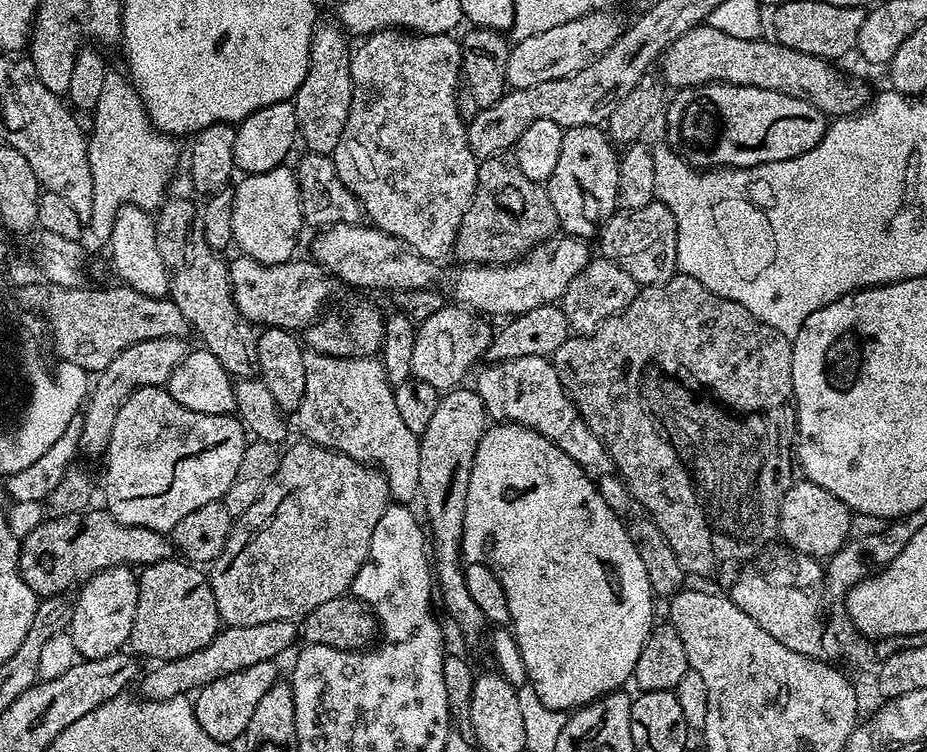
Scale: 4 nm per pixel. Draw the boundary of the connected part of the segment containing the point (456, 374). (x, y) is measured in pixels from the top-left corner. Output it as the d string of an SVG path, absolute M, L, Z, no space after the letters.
M445 306L430 314L430 318L419 321L412 376L422 382L430 382L430 386L434 386L442 394L461 387L465 383L464 375L471 370L472 363L487 353L494 339L494 328L480 316L483 315L471 308Z

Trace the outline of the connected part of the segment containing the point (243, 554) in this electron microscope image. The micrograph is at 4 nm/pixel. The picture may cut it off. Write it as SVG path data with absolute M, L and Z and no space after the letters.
M303 438L297 440L297 444L289 443L283 449L274 478L254 506L235 517L222 554L210 565L214 602L227 627L258 626L258 622L275 620L299 621L322 603L345 595L358 570L368 563L374 526L378 526L378 518L382 518L390 503L388 477L380 469L359 464L333 448L323 448Z

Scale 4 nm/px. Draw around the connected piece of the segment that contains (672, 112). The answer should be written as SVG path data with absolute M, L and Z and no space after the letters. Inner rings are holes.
M703 84L697 88L682 88L667 101L668 124L680 139L683 155L689 164L701 170L718 168L753 168L766 162L782 162L798 158L816 148L824 136L829 121L809 100L794 98L778 90L762 90L758 86L737 84Z

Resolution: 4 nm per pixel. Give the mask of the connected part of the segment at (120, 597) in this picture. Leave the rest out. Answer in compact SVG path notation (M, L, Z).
M119 564L96 572L79 585L72 606L72 621L66 631L74 638L77 657L86 660L106 658L128 644L134 626L134 610L138 610L138 576L127 564Z

